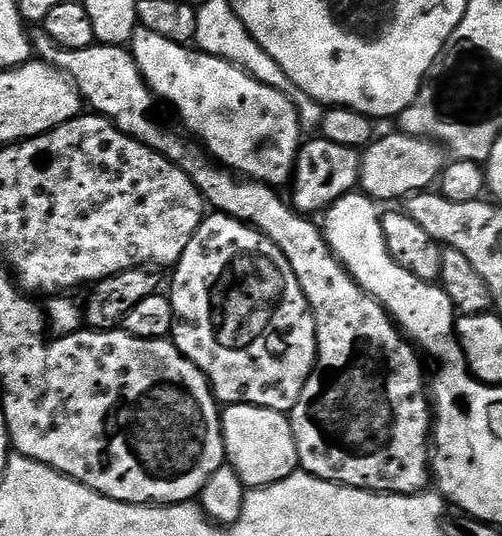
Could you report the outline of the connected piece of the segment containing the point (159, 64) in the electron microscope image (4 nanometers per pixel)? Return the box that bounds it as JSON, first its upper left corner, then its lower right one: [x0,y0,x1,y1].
[128,27,304,186]

